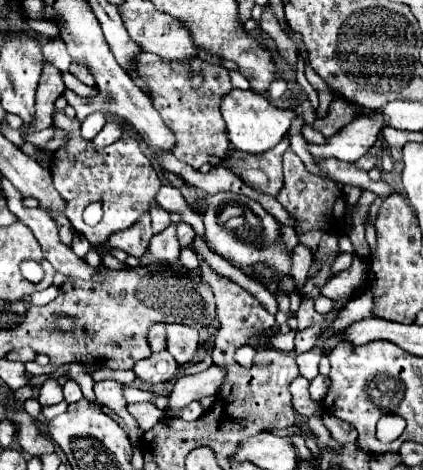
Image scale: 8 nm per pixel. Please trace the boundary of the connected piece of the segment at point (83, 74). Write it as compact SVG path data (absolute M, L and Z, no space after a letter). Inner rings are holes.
M73 62L71 64L71 68L69 68L83 84L87 84L87 86L91 86L91 88L95 88L95 78L93 78L93 74L85 68L85 66L81 66L81 64L77 64L77 62Z

